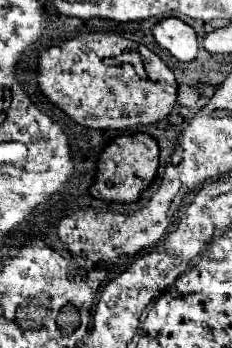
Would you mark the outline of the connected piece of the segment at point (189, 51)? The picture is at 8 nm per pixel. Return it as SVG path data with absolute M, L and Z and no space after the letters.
M179 18L159 20L153 26L153 36L161 48L169 50L169 54L181 62L191 62L197 56L197 34Z

